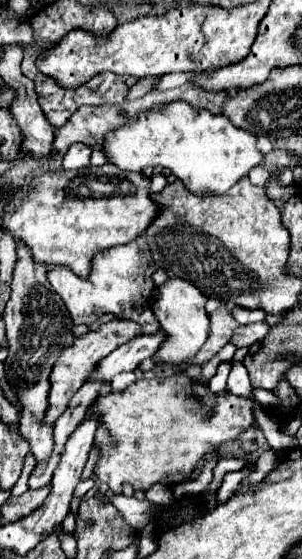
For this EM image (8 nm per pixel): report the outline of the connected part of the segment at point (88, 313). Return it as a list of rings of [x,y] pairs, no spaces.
[[[140,237],[126,245],[116,245],[94,255],[94,267],[90,279],[76,277],[68,267],[52,267],[48,281],[54,291],[62,297],[70,317],[76,325],[90,325],[100,317],[100,311],[112,313],[116,319],[130,319],[142,327],[142,333],[154,333],[160,329],[152,311],[152,273],[158,269],[150,255],[148,243]]]

